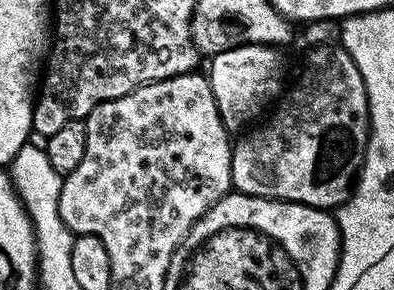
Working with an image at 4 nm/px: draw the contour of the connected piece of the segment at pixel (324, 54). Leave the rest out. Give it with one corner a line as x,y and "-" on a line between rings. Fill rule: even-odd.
333,42
309,50
304,60
304,73
291,88
292,85
283,93
267,119
249,127
239,137
241,140
233,143
232,188
247,196
289,200
312,208
335,210
348,199
364,166
364,155
368,149
370,117
364,79
358,66
354,66
354,58
350,58
339,43

